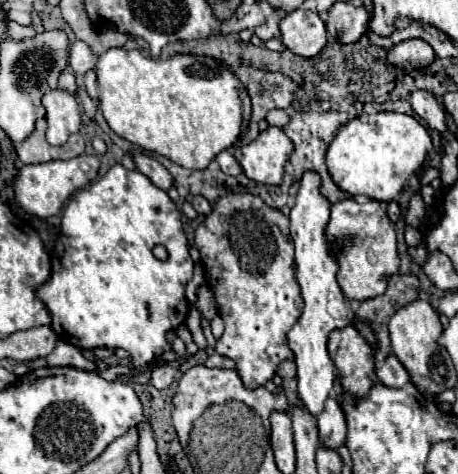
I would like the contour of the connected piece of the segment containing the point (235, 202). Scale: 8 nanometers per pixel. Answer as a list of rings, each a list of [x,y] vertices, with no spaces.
[[[229,193],[215,203],[215,209],[197,227],[195,245],[201,253],[207,285],[215,291],[219,317],[225,323],[225,333],[217,341],[215,351],[237,363],[237,375],[247,389],[257,389],[275,375],[277,365],[283,359],[293,359],[293,353],[287,347],[287,333],[297,323],[303,309],[303,299],[293,273],[289,219],[279,209],[267,207],[257,195]]]

